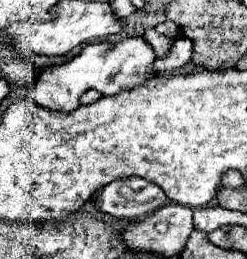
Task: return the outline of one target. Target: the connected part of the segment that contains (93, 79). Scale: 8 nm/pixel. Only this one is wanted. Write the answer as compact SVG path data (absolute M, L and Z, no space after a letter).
M142 37L122 39L118 43L94 43L86 45L72 61L62 65L46 67L40 71L36 81L30 85L30 95L34 101L44 101L40 107L54 109L54 111L72 111L80 105L78 97L88 89L98 89L102 95L114 95L122 89L132 89L142 85L146 79L154 75L154 51Z

